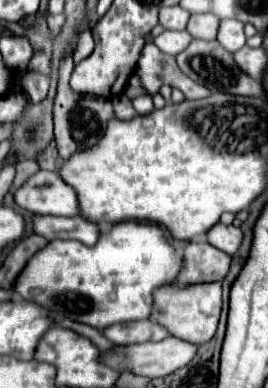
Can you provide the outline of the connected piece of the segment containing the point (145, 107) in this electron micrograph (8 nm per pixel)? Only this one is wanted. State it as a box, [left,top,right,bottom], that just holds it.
[132,95,154,115]

